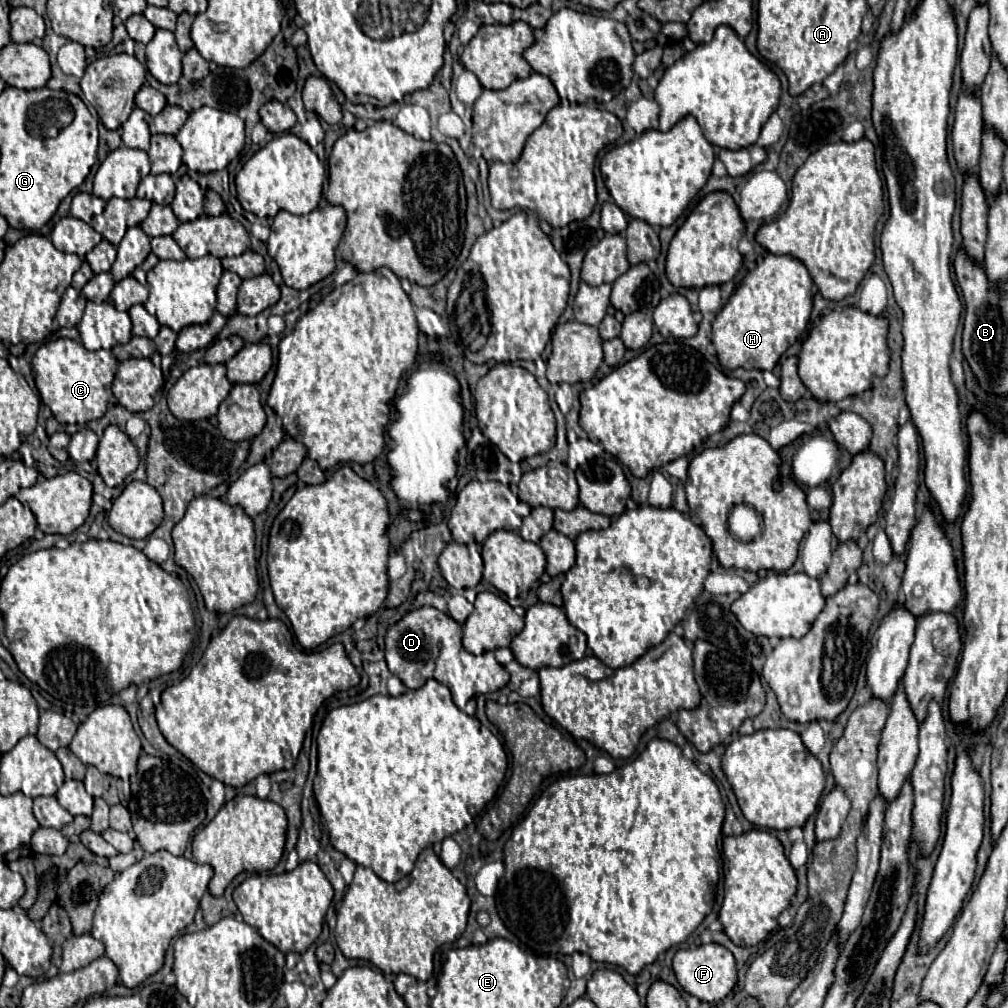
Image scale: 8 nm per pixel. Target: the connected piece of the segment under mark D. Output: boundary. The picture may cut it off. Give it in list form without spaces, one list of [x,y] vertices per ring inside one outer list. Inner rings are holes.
[[[430,606],[407,613],[399,623],[387,629],[385,659],[387,659],[389,671],[397,675],[409,689],[419,689],[421,685],[425,685],[427,677],[434,677],[447,685],[459,709],[463,709],[472,697],[499,691],[509,683],[509,673],[505,671],[503,665],[495,661],[493,651],[483,653],[479,657],[467,653],[462,646],[462,626],[455,623],[449,615]],[[431,663],[433,663],[433,669],[429,669]]]

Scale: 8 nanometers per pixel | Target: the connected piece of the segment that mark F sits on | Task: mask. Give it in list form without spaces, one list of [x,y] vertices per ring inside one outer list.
[[[707,943],[697,949],[679,949],[673,957],[673,971],[675,971],[675,977],[677,977],[679,985],[683,987],[683,991],[687,991],[689,995],[693,995],[705,1003],[723,1001],[737,983],[735,959],[731,955],[731,951],[727,951],[725,947],[721,947],[717,943]]]

